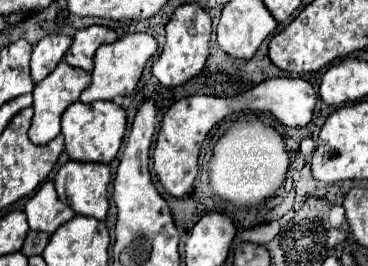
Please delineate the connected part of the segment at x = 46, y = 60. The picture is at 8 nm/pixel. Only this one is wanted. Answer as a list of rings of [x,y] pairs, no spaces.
[[[46,35],[40,39],[40,43],[32,51],[32,79],[38,83],[42,81],[48,73],[54,71],[54,67],[64,59],[64,53],[70,49],[72,37],[68,35]]]

